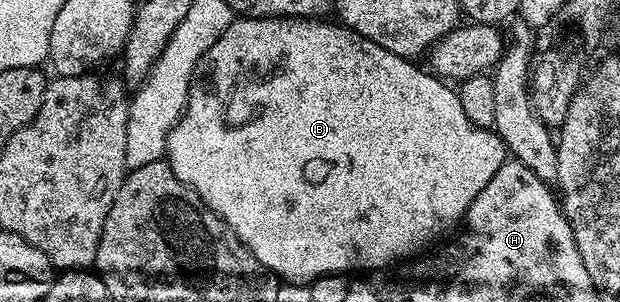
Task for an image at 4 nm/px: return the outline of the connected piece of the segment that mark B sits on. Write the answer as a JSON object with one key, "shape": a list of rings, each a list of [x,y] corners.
{"shape":[[[296,16],[244,17],[234,19],[233,24],[227,26],[225,33],[201,55],[201,61],[197,63],[197,67],[193,73],[193,79],[189,82],[189,97],[187,98],[185,112],[181,115],[181,119],[178,120],[175,127],[169,132],[169,137],[165,143],[165,156],[169,161],[171,170],[175,170],[175,178],[179,178],[179,182],[183,182],[191,190],[195,190],[195,194],[199,194],[201,203],[206,204],[249,247],[251,254],[255,254],[255,258],[259,258],[259,262],[263,266],[267,266],[273,271],[274,276],[287,284],[303,284],[308,286],[314,280],[318,280],[320,276],[350,274],[349,272],[355,271],[356,268],[359,270],[358,273],[365,274],[370,270],[385,270],[390,266],[396,265],[398,262],[408,261],[414,254],[428,249],[430,247],[428,244],[432,240],[438,239],[437,241],[440,241],[442,239],[440,236],[448,228],[454,227],[453,229],[456,229],[464,221],[465,211],[469,209],[471,202],[475,202],[479,190],[483,190],[483,186],[487,186],[487,182],[491,182],[491,178],[495,178],[495,170],[499,170],[499,166],[503,166],[507,159],[507,149],[504,142],[498,138],[496,131],[474,126],[467,118],[467,114],[463,114],[463,106],[459,106],[459,98],[456,91],[446,81],[442,80],[440,76],[434,76],[432,72],[426,70],[424,67],[421,67],[422,69],[416,68],[418,65],[414,61],[404,60],[399,54],[391,54],[391,50],[383,50],[383,46],[379,46],[379,42],[371,42],[371,38],[363,38],[363,34],[359,34],[351,28],[346,28],[340,22],[328,24],[327,20],[325,18],[298,18]]]}

